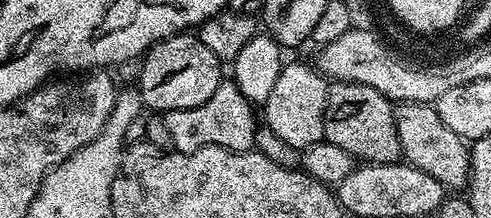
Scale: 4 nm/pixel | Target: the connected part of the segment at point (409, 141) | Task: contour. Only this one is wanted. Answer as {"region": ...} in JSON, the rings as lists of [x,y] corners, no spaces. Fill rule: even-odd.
{"region":[[[399,102],[394,108],[394,127],[398,127],[398,143],[403,160],[407,164],[418,167],[418,171],[426,171],[433,179],[438,179],[445,190],[460,191],[467,186],[470,167],[468,154],[469,142],[463,141],[446,123],[442,123],[442,115],[438,115],[435,104]]]}

